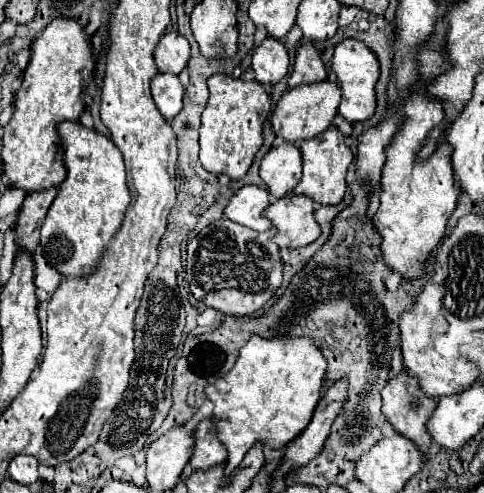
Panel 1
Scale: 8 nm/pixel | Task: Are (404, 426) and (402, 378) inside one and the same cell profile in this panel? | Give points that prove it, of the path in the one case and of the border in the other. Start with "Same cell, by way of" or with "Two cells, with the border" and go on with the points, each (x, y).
Same cell, by way of (403, 402)

